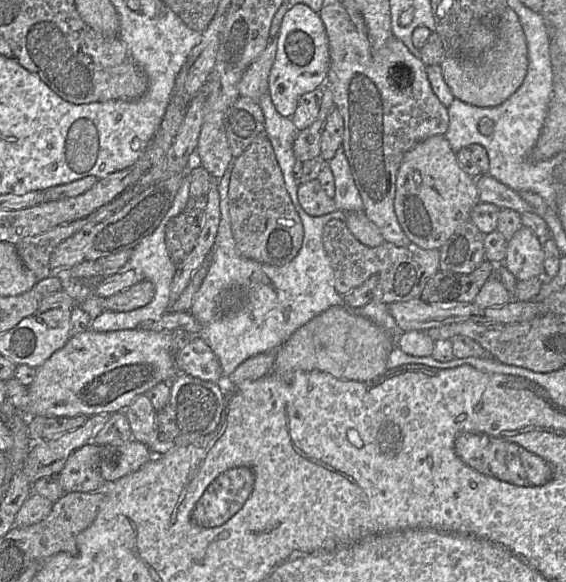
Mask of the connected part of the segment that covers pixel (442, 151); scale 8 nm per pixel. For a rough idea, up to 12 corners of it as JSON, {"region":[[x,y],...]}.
{"region":[[445,135],[408,150],[397,220],[439,250],[479,202]]}

